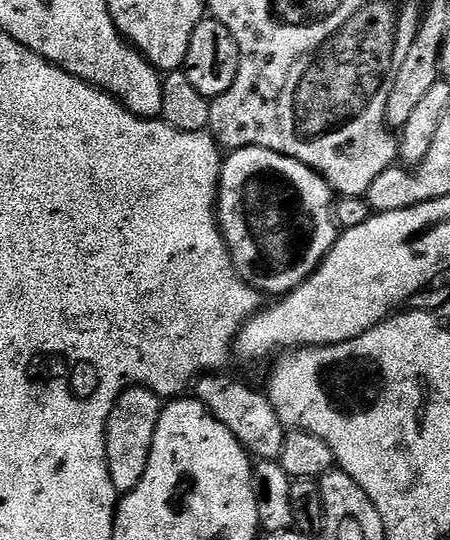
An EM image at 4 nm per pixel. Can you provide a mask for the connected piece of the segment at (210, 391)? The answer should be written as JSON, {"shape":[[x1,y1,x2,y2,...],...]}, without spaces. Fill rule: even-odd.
{"shape":[[215,372,203,375,197,379,194,389,195,399,205,404,212,416,218,418,220,422,236,438,255,459,275,460,280,457,286,429,277,412,274,410,271,400,265,393,256,392,254,389,232,380,223,373]]}

